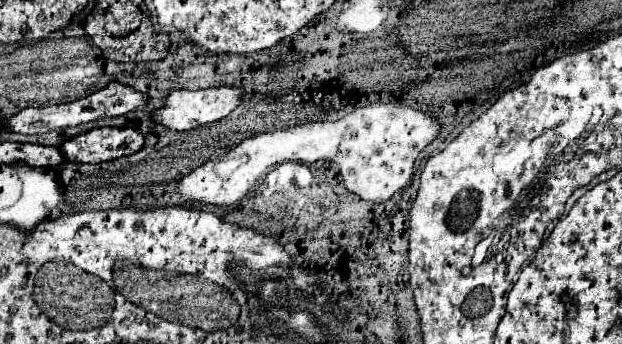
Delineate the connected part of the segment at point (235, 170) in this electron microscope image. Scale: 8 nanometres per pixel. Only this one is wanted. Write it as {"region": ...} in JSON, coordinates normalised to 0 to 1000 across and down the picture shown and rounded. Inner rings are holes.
{"region":[[[601,299],[601,305],[588,305],[582,317],[566,323],[563,334],[550,340],[547,352],[492,358],[492,363],[479,363],[479,369],[463,375],[463,381],[441,381],[441,387],[424,387],[424,392],[402,398],[402,404],[389,410],[383,427],[376,427],[373,439],[367,439],[360,456],[354,456],[347,468],[334,468],[334,474],[309,491],[305,503],[299,503],[286,526],[286,561],[299,584],[309,584],[309,590],[373,596],[373,590],[386,584],[399,561],[402,544],[408,544],[408,532],[418,520],[418,509],[428,491],[453,474],[453,468],[505,474],[511,462],[531,462],[531,468],[543,474],[547,491],[553,491],[553,532],[556,532],[559,555],[572,561],[576,573],[582,573],[582,578],[588,578],[595,590],[617,590],[640,549],[656,538],[672,445],[704,392],[704,375],[707,375],[704,358],[688,328],[659,317],[656,305]]]}

